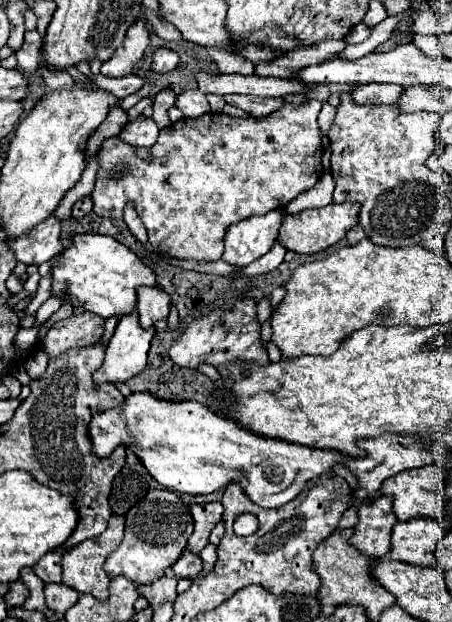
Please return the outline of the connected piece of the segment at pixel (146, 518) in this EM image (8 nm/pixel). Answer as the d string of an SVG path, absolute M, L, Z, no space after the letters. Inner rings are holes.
M165 488L149 490L143 500L125 514L125 538L121 546L107 556L103 568L109 576L123 574L135 584L155 582L181 556L191 534L193 518L189 506L179 498L179 494Z

